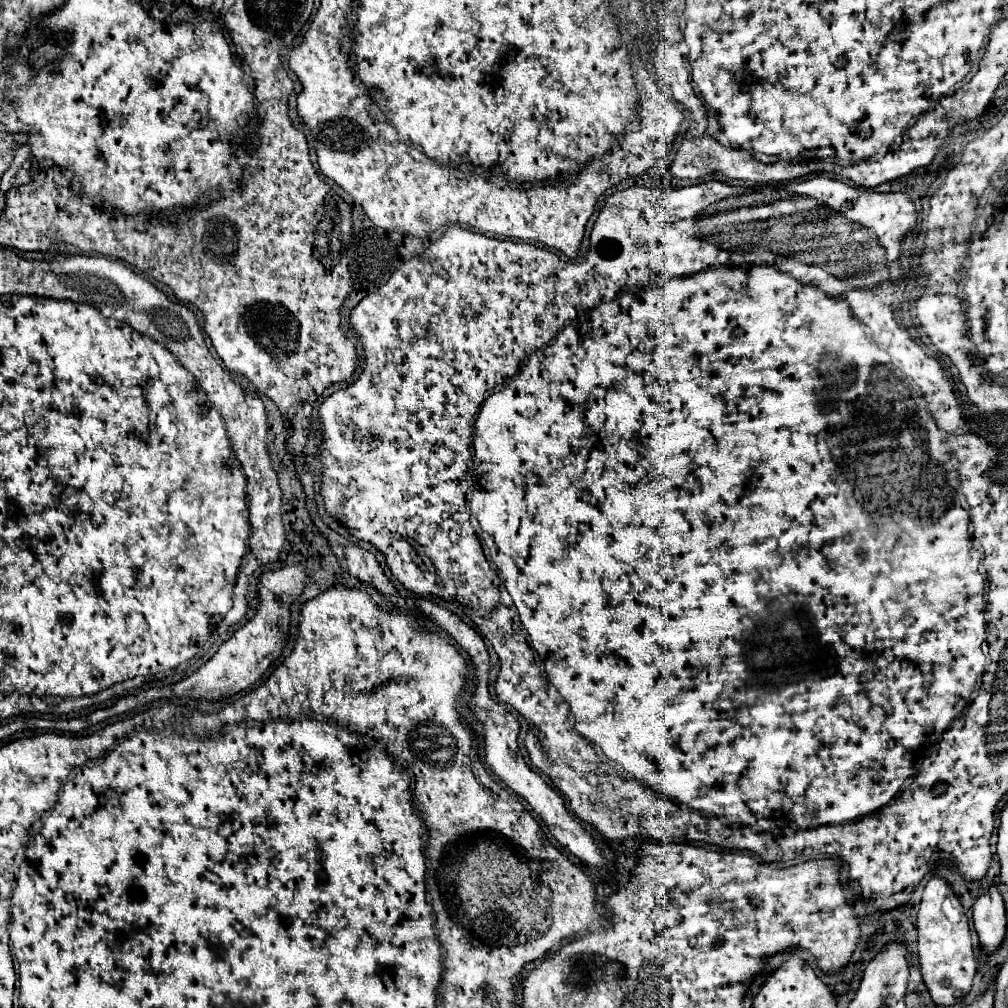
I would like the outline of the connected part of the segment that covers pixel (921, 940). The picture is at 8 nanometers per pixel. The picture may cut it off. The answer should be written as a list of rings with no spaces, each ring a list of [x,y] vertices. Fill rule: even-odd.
[[[932,877],[928,885],[924,887],[924,895],[922,895],[922,903],[918,909],[918,919],[916,919],[918,963],[920,963],[922,979],[926,983],[926,989],[932,1001],[940,1007],[954,1005],[960,997],[964,997],[970,991],[972,979],[978,969],[974,949],[972,949],[968,919],[962,917],[958,923],[950,923],[948,917],[942,913],[942,901],[950,895],[954,895],[950,885],[940,877]]]

